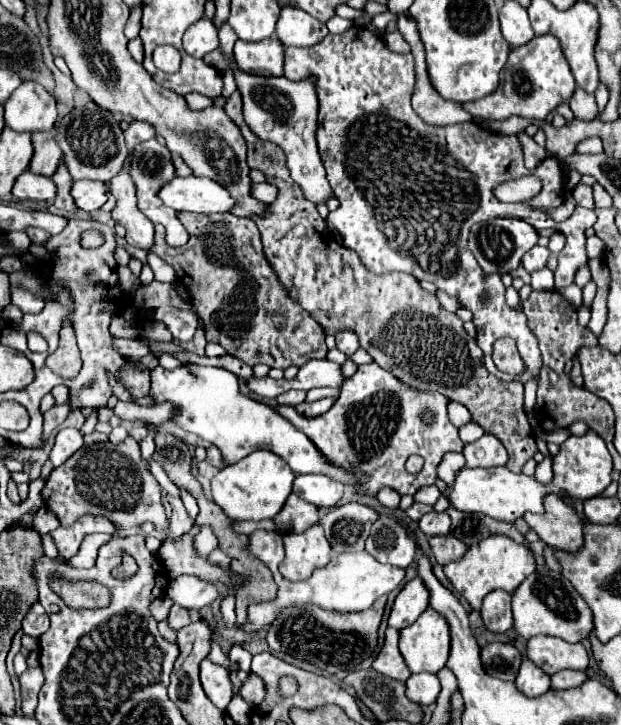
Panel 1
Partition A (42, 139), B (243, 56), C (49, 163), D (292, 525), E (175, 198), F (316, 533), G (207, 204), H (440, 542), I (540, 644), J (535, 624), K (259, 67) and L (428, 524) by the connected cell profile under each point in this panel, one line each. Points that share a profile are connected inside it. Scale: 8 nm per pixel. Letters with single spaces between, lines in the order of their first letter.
A C
B K
D
E G
F
H
I
J
L

